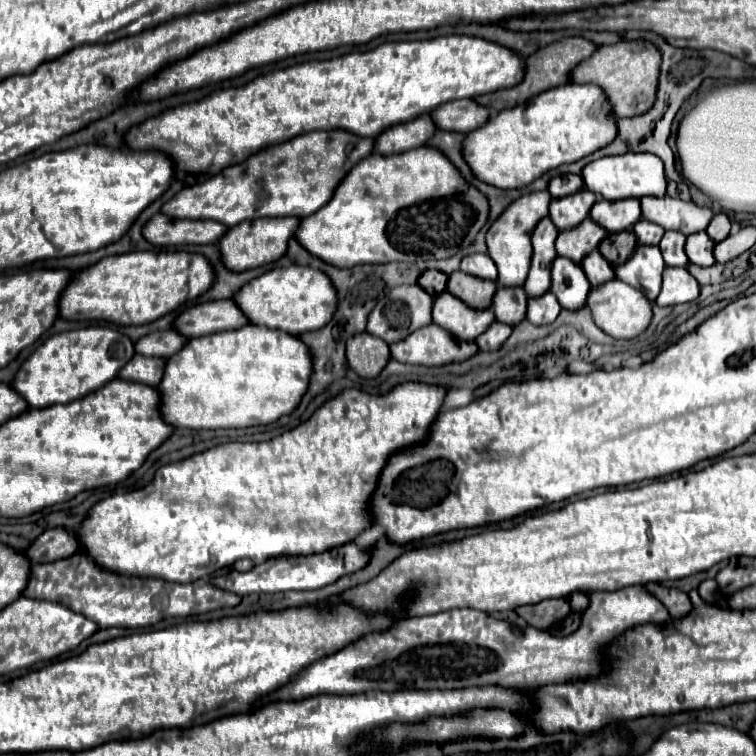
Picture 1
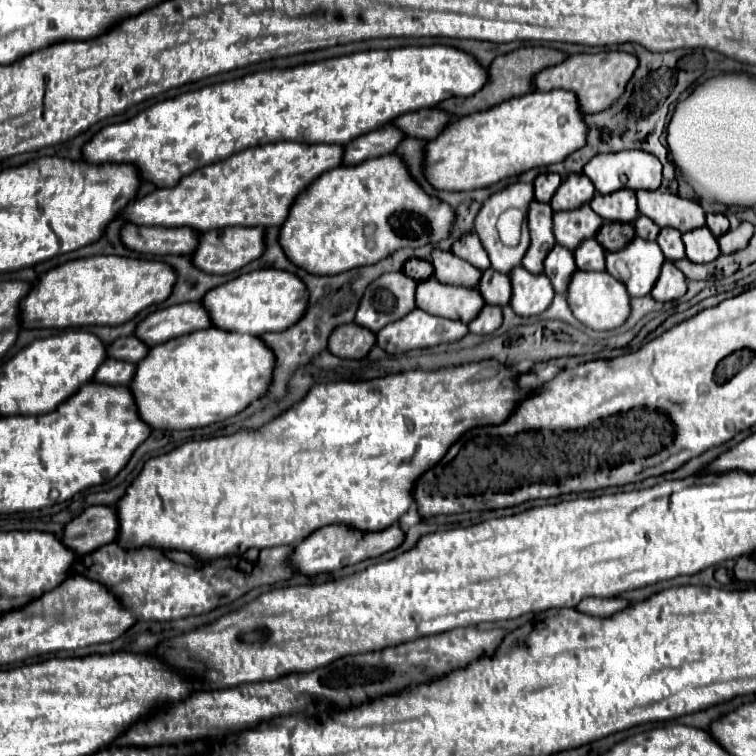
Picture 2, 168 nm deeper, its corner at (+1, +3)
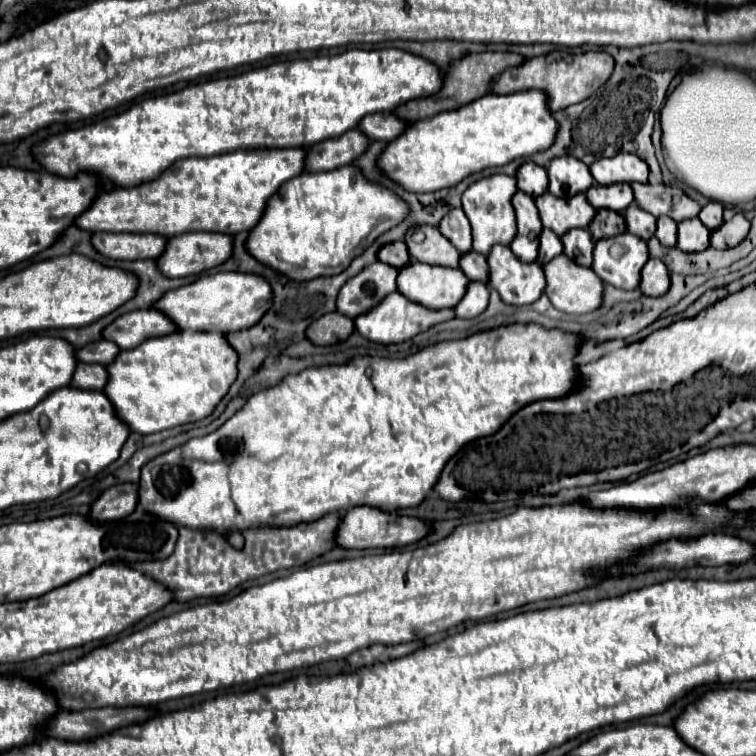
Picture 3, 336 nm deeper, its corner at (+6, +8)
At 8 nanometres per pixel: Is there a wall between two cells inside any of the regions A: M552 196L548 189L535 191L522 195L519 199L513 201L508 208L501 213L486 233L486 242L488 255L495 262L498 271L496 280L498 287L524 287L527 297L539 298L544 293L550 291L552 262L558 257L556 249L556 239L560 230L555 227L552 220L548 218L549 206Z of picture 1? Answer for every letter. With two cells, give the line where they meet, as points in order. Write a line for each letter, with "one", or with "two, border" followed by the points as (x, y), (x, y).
A: two, border (547, 217), (545, 216), (531, 232), (530, 266), (524, 286)

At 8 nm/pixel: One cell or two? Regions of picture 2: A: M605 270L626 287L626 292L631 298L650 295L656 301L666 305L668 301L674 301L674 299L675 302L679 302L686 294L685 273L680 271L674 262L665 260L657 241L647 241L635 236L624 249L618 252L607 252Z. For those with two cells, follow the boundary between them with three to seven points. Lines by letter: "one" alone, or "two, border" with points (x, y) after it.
A: two, border (664, 259), (659, 275), (649, 294)

